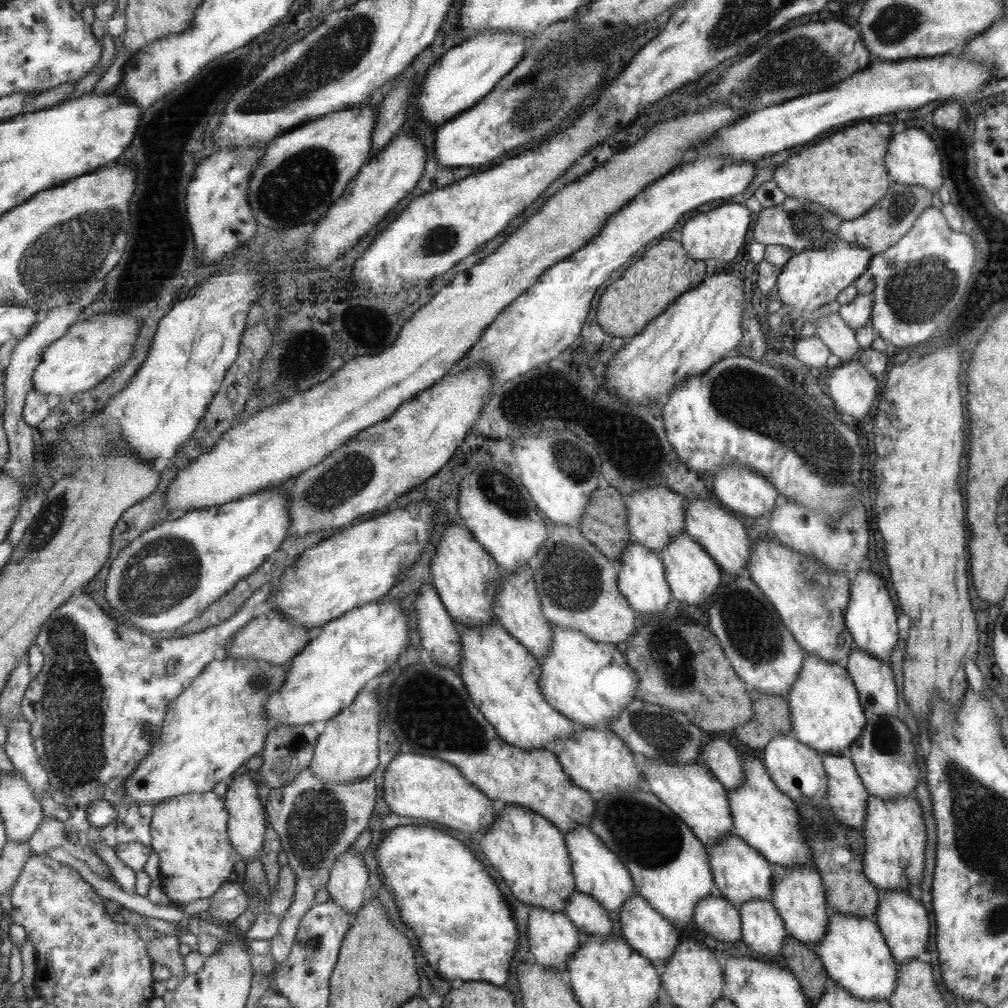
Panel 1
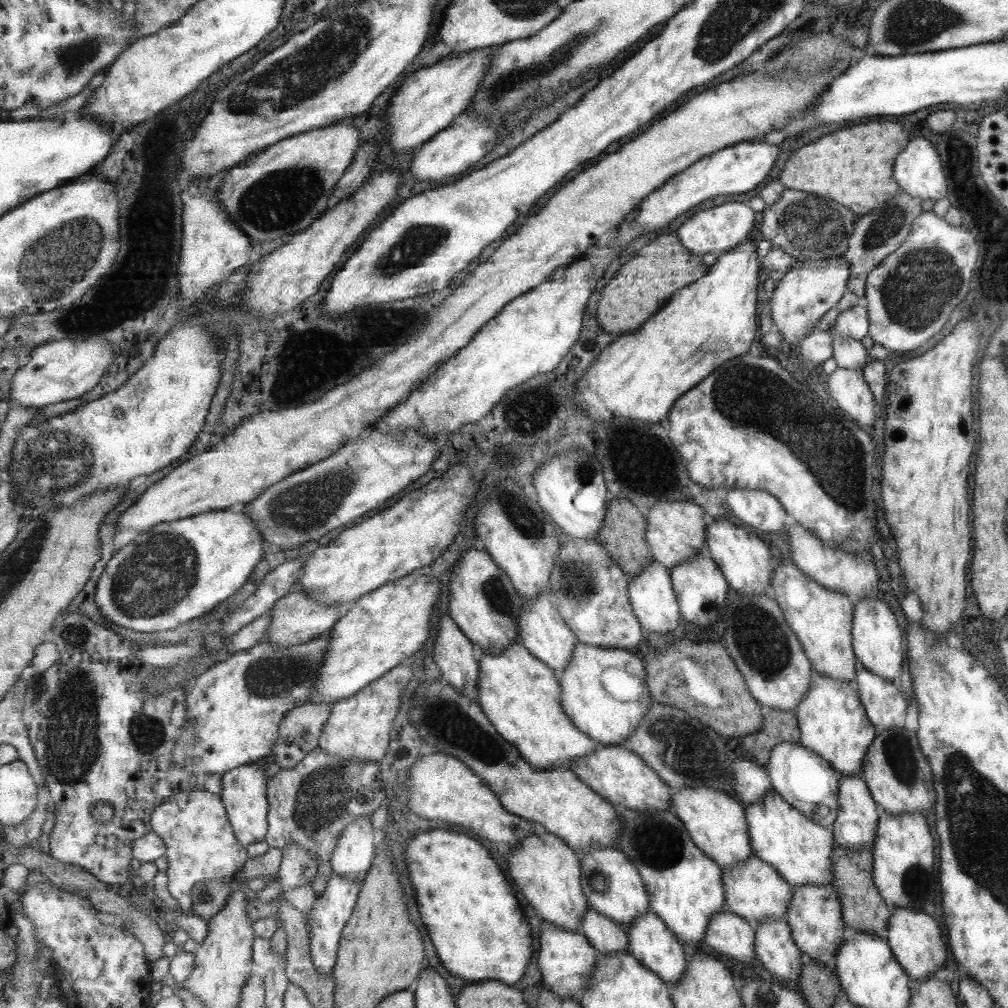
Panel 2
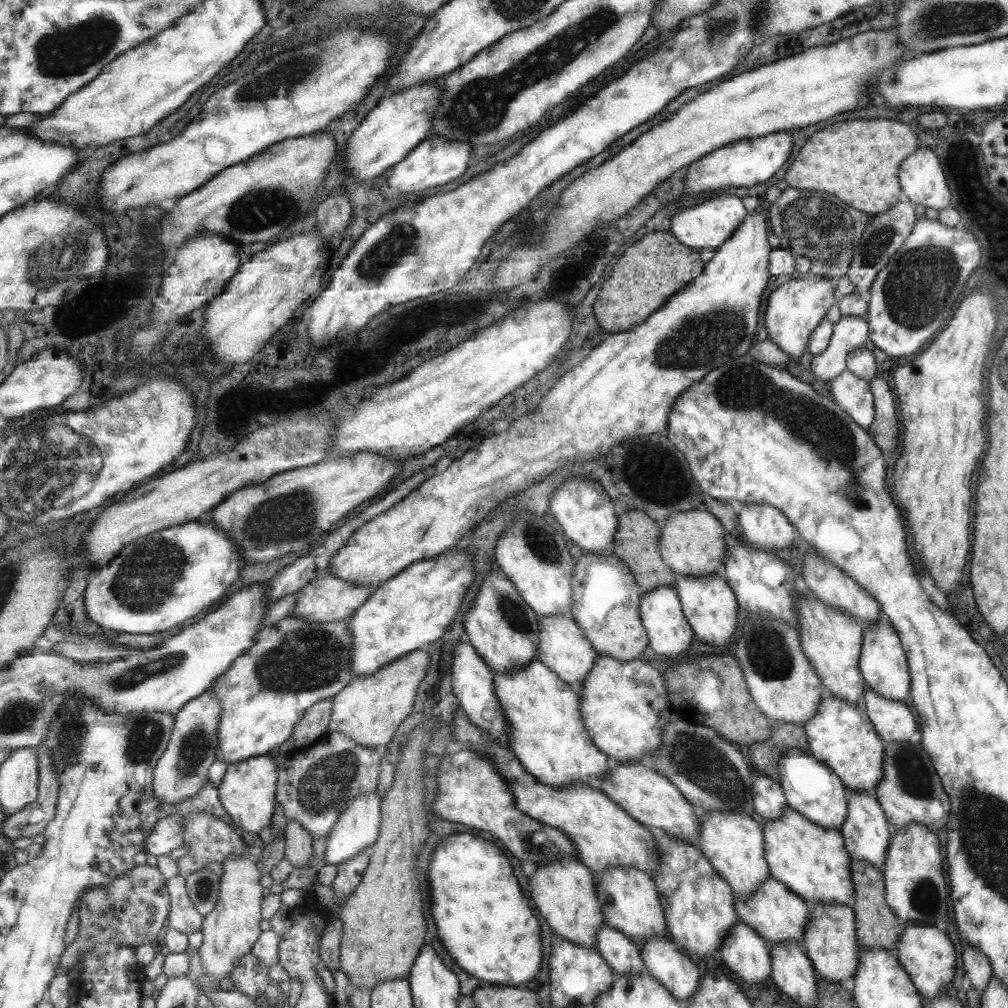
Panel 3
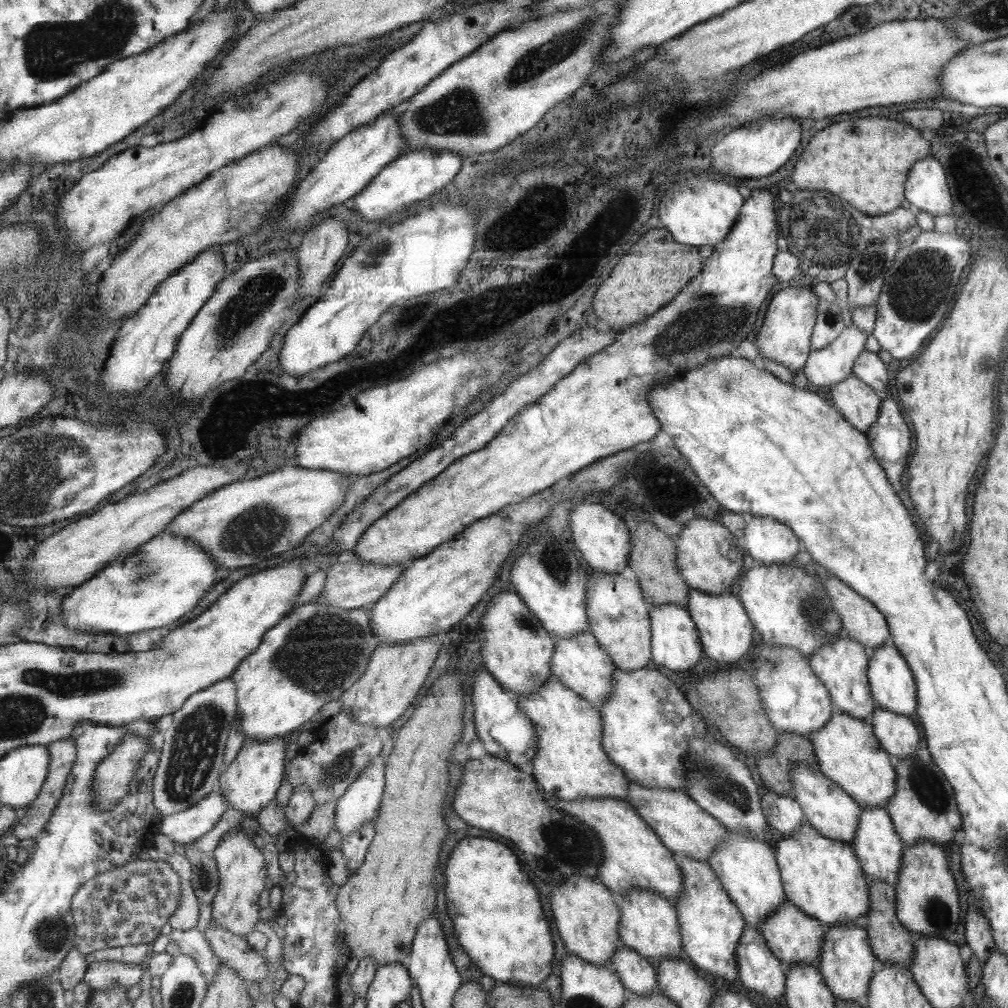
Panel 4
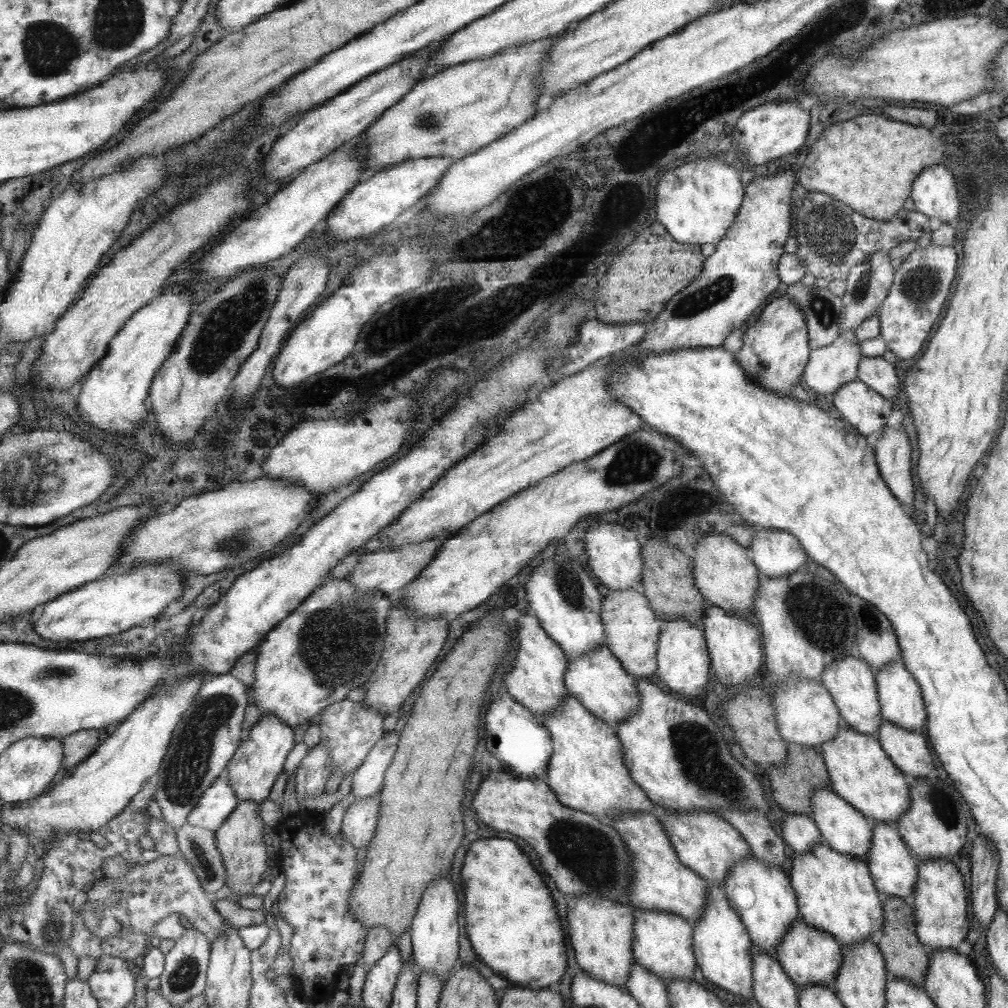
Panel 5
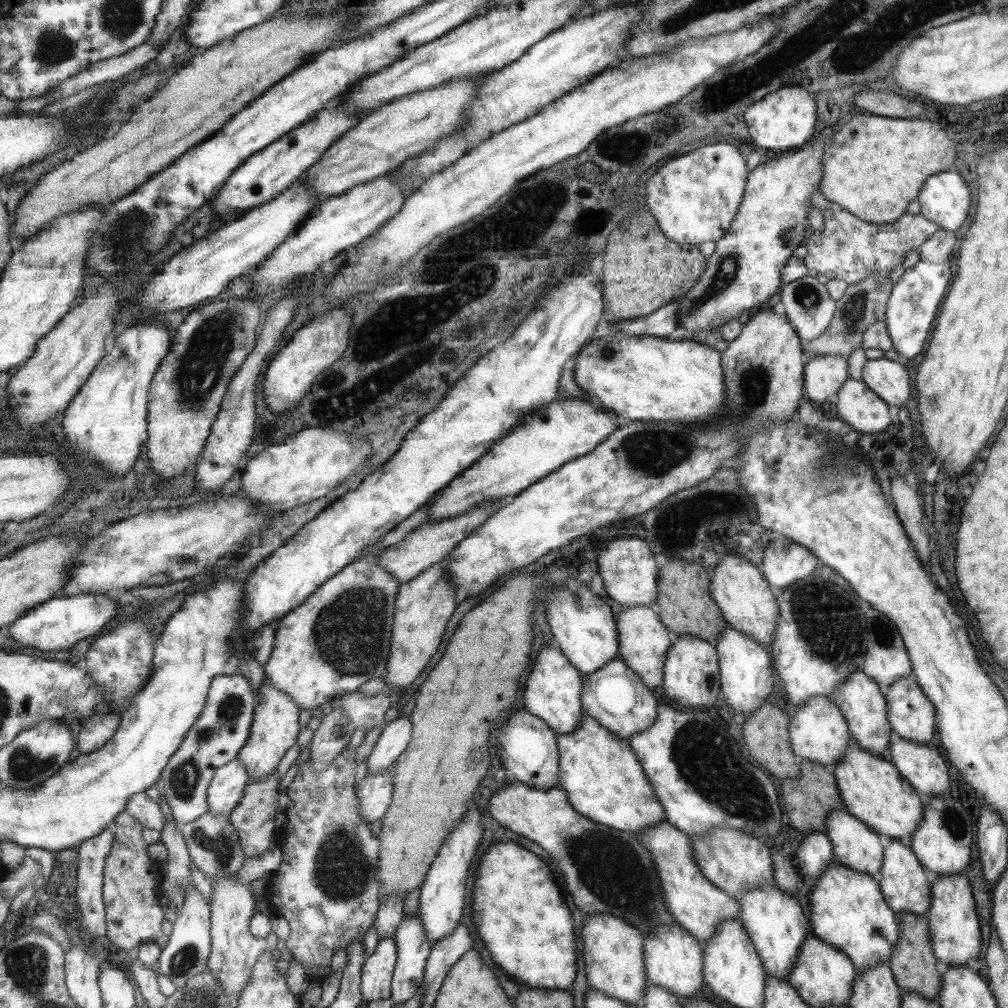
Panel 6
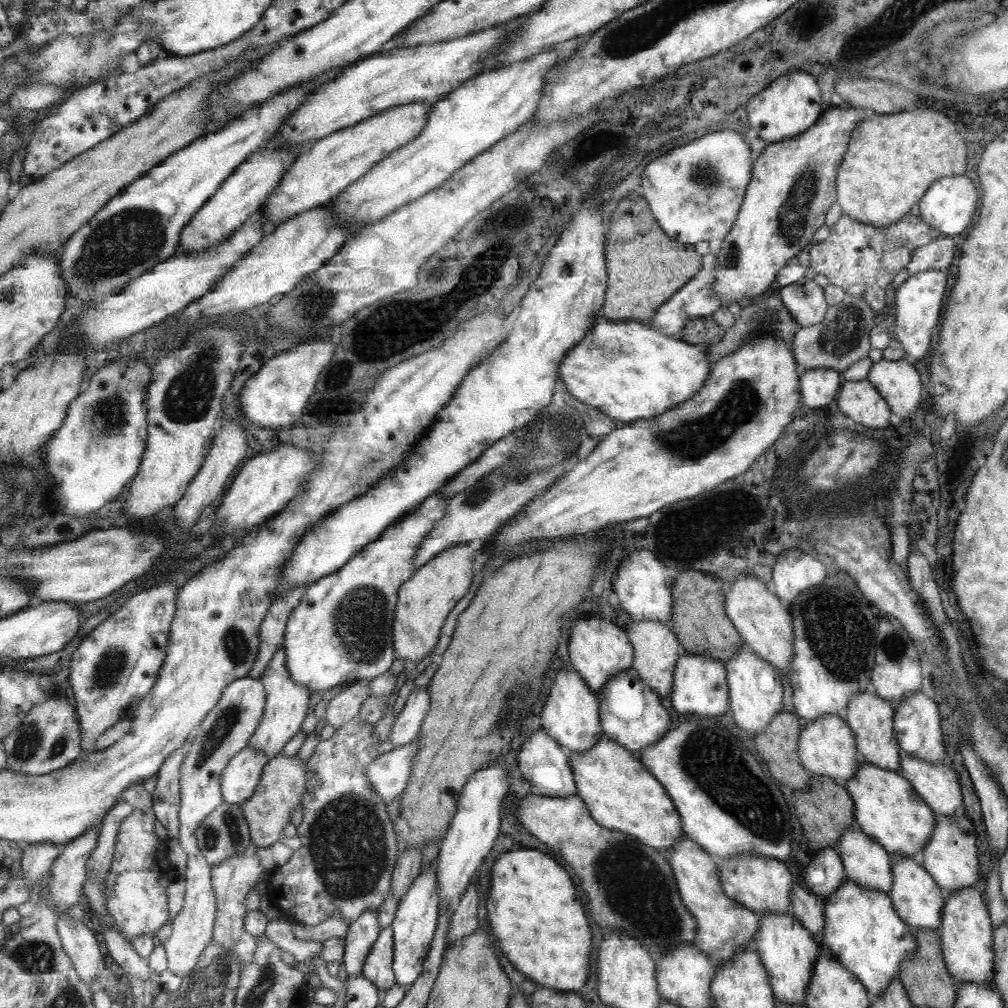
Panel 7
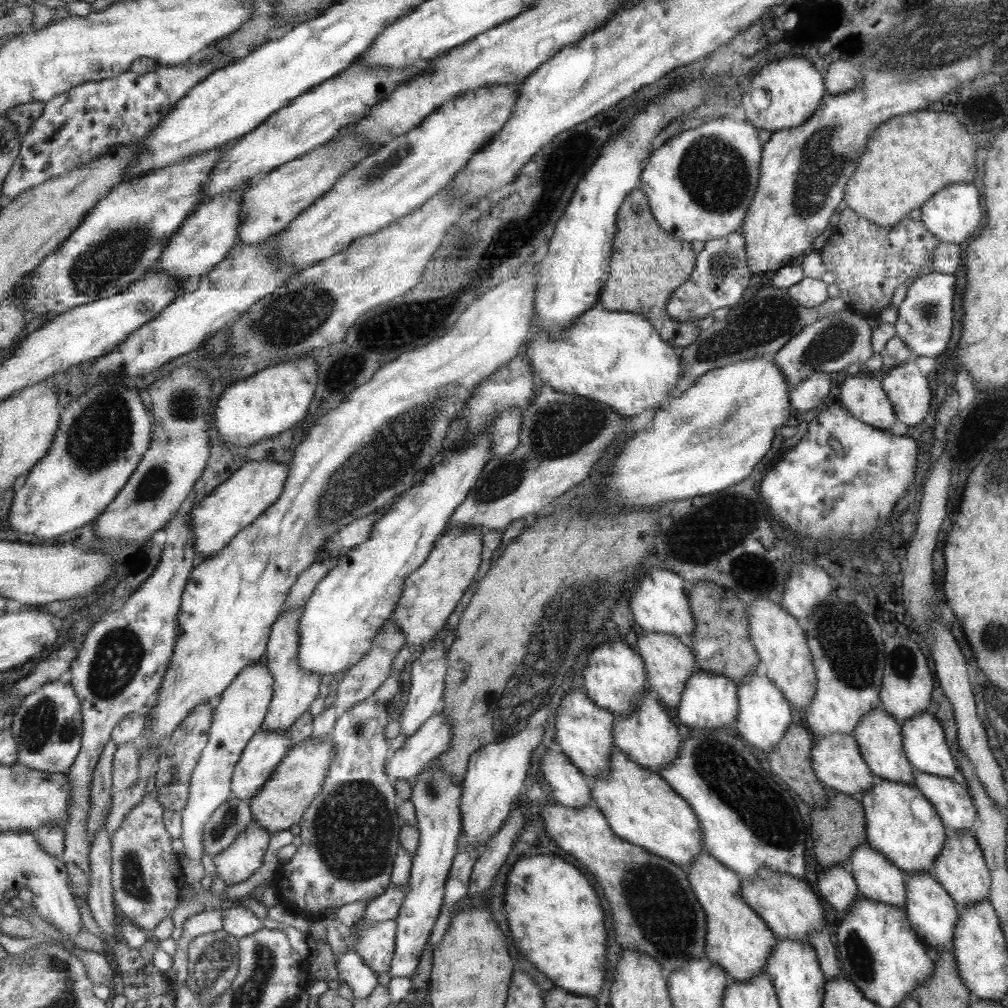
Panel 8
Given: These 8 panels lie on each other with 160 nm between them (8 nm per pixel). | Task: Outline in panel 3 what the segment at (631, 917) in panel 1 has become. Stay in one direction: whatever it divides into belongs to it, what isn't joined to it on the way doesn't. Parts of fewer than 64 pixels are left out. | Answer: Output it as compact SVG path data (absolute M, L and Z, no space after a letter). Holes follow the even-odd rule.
M654 936L645 942L640 956L643 958L644 972L660 981L677 1000L687 1004L696 994L699 984L697 966L679 954L667 936Z

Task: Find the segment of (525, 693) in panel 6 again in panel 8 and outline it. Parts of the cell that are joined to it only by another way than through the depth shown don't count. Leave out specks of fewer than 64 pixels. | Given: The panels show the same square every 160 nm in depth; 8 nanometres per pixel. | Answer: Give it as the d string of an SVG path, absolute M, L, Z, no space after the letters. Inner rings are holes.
M575 687L573 692L565 694L557 708L555 743L557 743L558 749L588 778L606 778L612 772L610 768L612 768L611 760L613 759L613 748L615 748L614 727L613 714L589 699L583 687Z

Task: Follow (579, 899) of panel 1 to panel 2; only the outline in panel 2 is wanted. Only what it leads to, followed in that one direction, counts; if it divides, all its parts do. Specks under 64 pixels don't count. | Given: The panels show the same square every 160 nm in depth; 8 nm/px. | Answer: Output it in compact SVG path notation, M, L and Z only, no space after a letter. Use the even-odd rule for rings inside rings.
M590 907L582 922L582 930L601 956L628 951L628 935L616 921Z

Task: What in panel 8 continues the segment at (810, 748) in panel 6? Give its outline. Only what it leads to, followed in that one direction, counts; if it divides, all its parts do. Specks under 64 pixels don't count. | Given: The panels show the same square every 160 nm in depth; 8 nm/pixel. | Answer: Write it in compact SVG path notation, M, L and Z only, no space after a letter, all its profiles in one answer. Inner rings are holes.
M835 733L829 736L814 737L812 743L812 769L819 778L820 784L826 788L832 788L841 794L853 797L860 801L865 792L871 790L873 776L867 770L864 760L861 760L858 744L849 734Z

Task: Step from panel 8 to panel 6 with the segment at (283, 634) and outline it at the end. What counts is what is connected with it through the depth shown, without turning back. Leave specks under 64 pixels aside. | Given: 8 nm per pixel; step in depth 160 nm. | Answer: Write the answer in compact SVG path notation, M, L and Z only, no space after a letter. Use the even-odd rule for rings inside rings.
M267 676L257 700L258 706L256 707L252 736L248 744L241 750L238 758L245 764L253 783L276 772L281 760L284 760L285 754L293 749L295 744L298 744L298 736L302 729L301 724L299 724L301 708L297 706L289 694L273 688L273 684Z

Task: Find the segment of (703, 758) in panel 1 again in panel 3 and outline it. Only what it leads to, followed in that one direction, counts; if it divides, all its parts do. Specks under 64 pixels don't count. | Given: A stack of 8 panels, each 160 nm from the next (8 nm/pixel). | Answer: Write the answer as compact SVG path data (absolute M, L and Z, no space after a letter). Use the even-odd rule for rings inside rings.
M752 772L752 805L755 817L760 821L779 818L788 807L780 784L762 773Z

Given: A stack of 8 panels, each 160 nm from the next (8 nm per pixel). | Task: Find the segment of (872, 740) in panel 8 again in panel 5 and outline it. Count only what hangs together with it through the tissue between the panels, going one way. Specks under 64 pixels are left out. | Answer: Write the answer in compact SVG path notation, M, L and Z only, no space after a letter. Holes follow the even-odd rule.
M844 656L841 660L834 660L825 667L820 676L820 684L831 694L837 708L840 709L841 717L845 718L846 727L855 729L857 732L875 734L881 727L881 716L879 716L879 706L877 704L877 690L873 680L873 672L869 670L867 661L860 657Z

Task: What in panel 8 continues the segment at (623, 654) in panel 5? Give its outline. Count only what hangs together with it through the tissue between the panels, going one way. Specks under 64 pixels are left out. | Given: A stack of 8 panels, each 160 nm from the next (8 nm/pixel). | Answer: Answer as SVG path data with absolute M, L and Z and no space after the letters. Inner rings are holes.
M651 631L643 632L643 638L636 640L635 652L644 660L648 691L655 692L661 703L674 710L680 703L689 677L699 671L699 666L693 662L692 649L683 646L683 642L679 642L677 636Z

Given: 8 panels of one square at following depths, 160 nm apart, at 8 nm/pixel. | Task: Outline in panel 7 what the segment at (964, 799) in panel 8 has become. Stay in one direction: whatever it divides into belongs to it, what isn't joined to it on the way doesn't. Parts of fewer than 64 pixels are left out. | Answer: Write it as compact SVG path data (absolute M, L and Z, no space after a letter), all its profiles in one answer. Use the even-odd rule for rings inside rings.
M903 751L900 754L900 774L916 789L921 800L936 816L951 816L963 806L953 770L945 768L943 763L931 764Z

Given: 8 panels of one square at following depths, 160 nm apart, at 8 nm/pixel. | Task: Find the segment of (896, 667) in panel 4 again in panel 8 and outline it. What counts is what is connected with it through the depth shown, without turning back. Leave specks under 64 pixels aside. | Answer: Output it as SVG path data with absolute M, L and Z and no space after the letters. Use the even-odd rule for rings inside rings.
M921 713L901 726L905 756L918 772L953 778L957 772L949 746L943 740L939 722L932 715Z

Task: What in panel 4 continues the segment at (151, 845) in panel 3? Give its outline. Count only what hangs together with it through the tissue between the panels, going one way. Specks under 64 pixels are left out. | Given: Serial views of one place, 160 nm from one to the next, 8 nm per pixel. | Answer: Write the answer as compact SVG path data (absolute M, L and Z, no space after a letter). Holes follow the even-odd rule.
M219 789L199 804L165 817L160 833L168 836L177 848L183 849L186 844L192 844L207 832L211 832L230 807L230 802Z

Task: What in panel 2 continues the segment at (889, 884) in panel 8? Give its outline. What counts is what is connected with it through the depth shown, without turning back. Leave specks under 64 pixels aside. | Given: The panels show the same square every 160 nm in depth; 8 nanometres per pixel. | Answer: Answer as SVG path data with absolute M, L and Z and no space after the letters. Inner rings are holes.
M779 743L769 754L768 763L764 765L771 781L772 790L788 801L816 824L825 829L832 828L839 810L839 786L841 774L832 768L828 761L816 756L812 750L805 749L798 743Z

